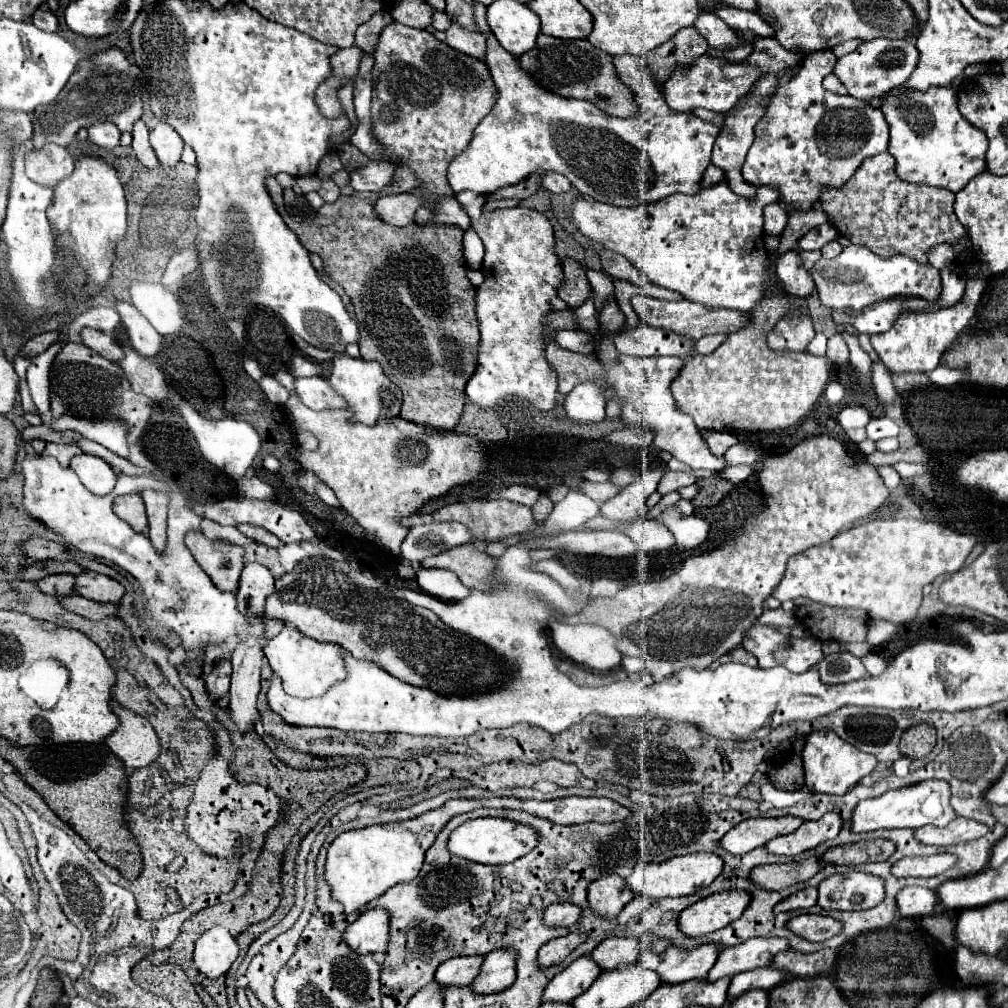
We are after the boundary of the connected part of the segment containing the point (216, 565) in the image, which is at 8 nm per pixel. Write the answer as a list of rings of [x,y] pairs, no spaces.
[[[190,530],[186,534],[186,546],[220,590],[236,592],[242,546],[224,540],[208,540],[200,530]]]

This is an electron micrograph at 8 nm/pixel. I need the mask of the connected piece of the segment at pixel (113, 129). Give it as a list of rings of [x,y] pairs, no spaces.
[[[98,122],[88,128],[88,138],[102,148],[116,148],[120,144],[120,130],[112,122]]]

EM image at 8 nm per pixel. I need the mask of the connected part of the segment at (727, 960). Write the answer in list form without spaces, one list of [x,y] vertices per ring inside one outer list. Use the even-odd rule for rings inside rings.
[[[750,938],[738,946],[730,946],[720,952],[720,958],[712,966],[706,982],[716,982],[724,976],[734,976],[760,966],[770,966],[780,950],[788,950],[786,938]]]

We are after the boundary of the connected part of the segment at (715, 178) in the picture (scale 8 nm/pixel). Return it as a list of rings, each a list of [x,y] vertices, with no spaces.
[[[708,166],[706,168],[706,172],[704,172],[704,176],[702,176],[702,188],[710,188],[710,186],[714,186],[716,182],[720,182],[724,178],[724,172],[720,170],[720,168],[716,168],[716,166]]]

